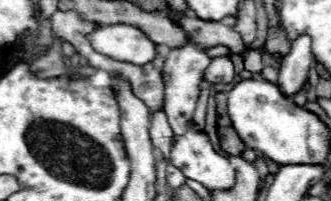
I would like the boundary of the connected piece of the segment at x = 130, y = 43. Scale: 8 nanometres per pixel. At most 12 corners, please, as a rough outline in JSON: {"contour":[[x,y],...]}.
{"contour":[[129,24],[101,26],[89,36],[97,52],[149,64],[157,46]]}

